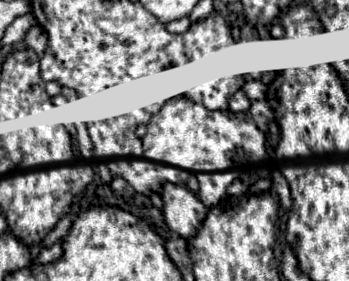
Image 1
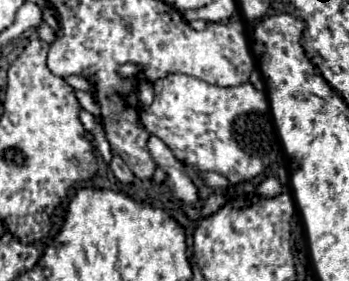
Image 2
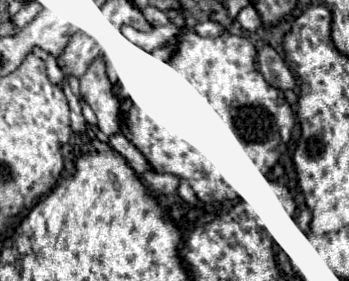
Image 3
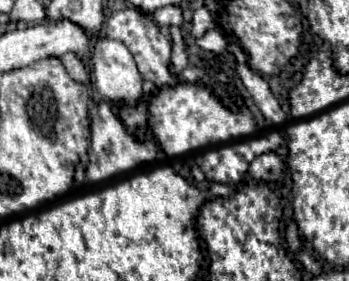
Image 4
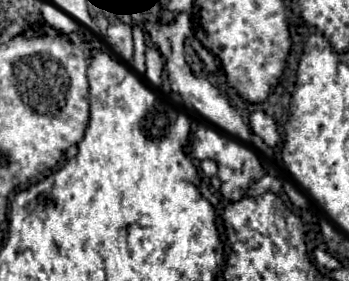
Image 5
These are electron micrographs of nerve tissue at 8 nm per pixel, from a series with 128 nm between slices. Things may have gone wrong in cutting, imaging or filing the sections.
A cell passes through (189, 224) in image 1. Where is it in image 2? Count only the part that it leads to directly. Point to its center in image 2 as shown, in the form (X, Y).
(181, 185)

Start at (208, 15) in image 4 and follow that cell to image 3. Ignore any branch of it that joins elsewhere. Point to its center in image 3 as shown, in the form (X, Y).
(219, 105)

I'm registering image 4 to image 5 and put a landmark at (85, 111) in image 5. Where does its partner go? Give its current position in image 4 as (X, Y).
(82, 137)

